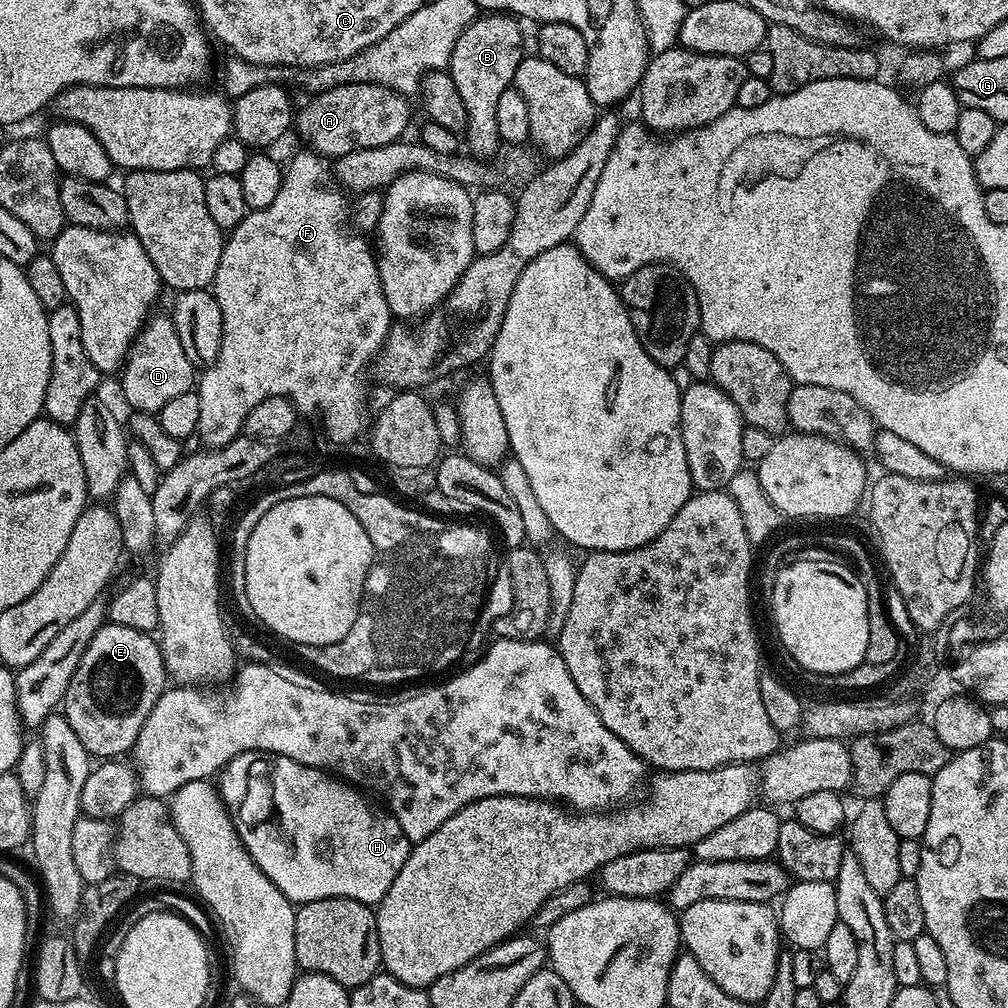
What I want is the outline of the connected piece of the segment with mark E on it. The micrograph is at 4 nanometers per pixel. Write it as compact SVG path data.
M108 622L98 630L98 634L94 634L90 646L86 646L86 654L82 654L78 670L74 670L74 678L70 678L62 713L90 757L120 758L131 753L146 718L150 718L150 710L154 710L165 687L164 654L159 643L149 633Z

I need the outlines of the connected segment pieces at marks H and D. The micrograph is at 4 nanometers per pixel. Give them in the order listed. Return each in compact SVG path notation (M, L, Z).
M244 752L241 756L236 756L228 765L222 769L218 776L218 789L225 807L228 809L229 818L232 820L238 838L244 844L244 848L249 852L250 858L261 868L262 874L270 880L290 900L293 905L299 906L309 904L322 898L350 898L369 906L379 904L380 899L390 890L390 882L398 878L398 870L402 870L402 862L406 862L410 851L410 842L398 826L398 822L387 811L372 808L372 804L367 800L361 789L329 774L323 768L312 768L302 762L294 762L294 758L279 756L273 752Z
M149 315L141 326L140 333L133 338L118 376L120 392L129 404L129 409L153 414L160 413L162 406L166 406L166 402L171 402L173 398L178 398L178 394L193 391L198 376L190 358L186 358L186 350L182 350L182 342L178 342L178 330L174 330L171 315L156 315Z

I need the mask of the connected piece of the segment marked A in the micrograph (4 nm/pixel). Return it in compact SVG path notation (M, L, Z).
M342 84L313 95L308 101L309 104L301 112L299 109L294 124L297 129L300 127L300 136L308 143L305 145L325 158L339 158L350 154L356 148L377 148L397 143L412 120L412 108L408 105L409 97L382 85Z

